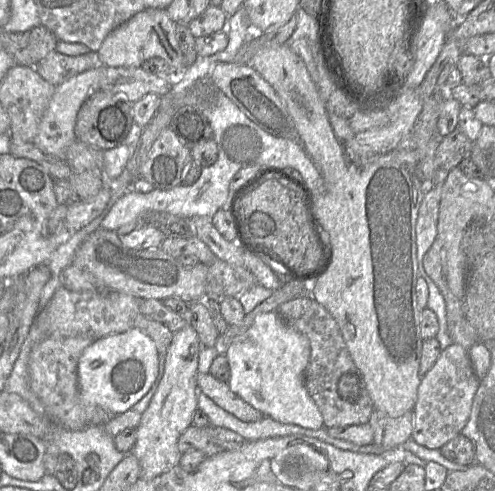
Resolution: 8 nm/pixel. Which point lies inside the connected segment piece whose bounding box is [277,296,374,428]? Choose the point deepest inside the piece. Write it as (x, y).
(336, 385)

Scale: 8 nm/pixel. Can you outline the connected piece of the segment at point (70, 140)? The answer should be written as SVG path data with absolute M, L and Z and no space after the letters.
M99 65L56 86L34 139L36 147L48 155L66 161L68 148L77 140L75 125L79 109L92 94L103 90L107 85L106 67L105 65Z

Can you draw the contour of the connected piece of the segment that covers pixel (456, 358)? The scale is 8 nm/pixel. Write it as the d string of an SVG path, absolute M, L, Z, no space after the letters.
M452 343L441 351L433 367L420 380L413 408L411 439L429 449L439 450L459 435L469 419L479 381L471 366L468 350Z

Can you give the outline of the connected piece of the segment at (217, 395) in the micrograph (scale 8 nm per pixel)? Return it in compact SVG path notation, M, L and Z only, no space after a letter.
M198 373L196 381L198 388L205 395L238 419L253 422L265 417L260 411L232 392L228 382L218 380L209 373Z

